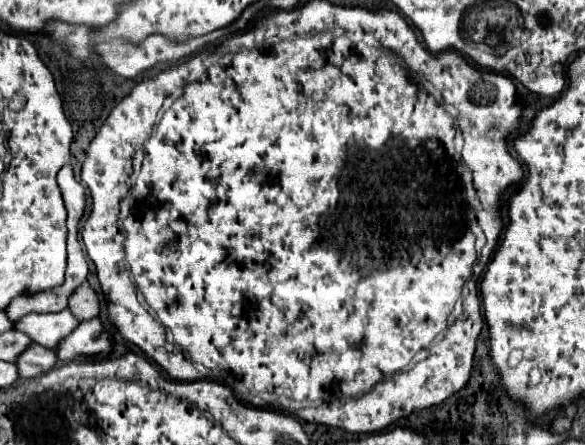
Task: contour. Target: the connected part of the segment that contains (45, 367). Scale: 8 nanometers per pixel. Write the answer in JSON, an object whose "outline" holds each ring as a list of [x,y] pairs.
{"outline":[[[30,344],[20,358],[16,358],[16,368],[20,378],[34,378],[40,376],[44,372],[48,372],[50,368],[54,368],[56,364],[56,354],[50,348],[40,348],[40,344]]]}

